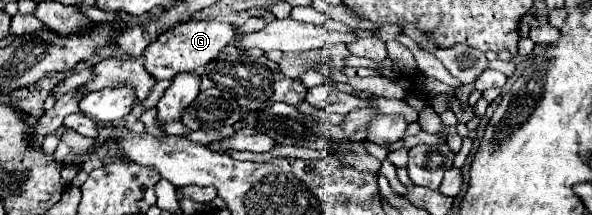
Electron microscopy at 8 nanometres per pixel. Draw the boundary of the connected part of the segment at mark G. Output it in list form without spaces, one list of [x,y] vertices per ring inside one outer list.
[[[190,20],[188,24],[182,24],[180,28],[174,28],[172,32],[160,36],[156,44],[148,44],[148,48],[144,50],[144,60],[146,60],[144,68],[156,80],[172,78],[180,72],[194,72],[206,66],[208,62],[216,60],[222,54],[224,46],[234,42],[234,36],[236,36],[236,26],[232,24],[218,20]]]

